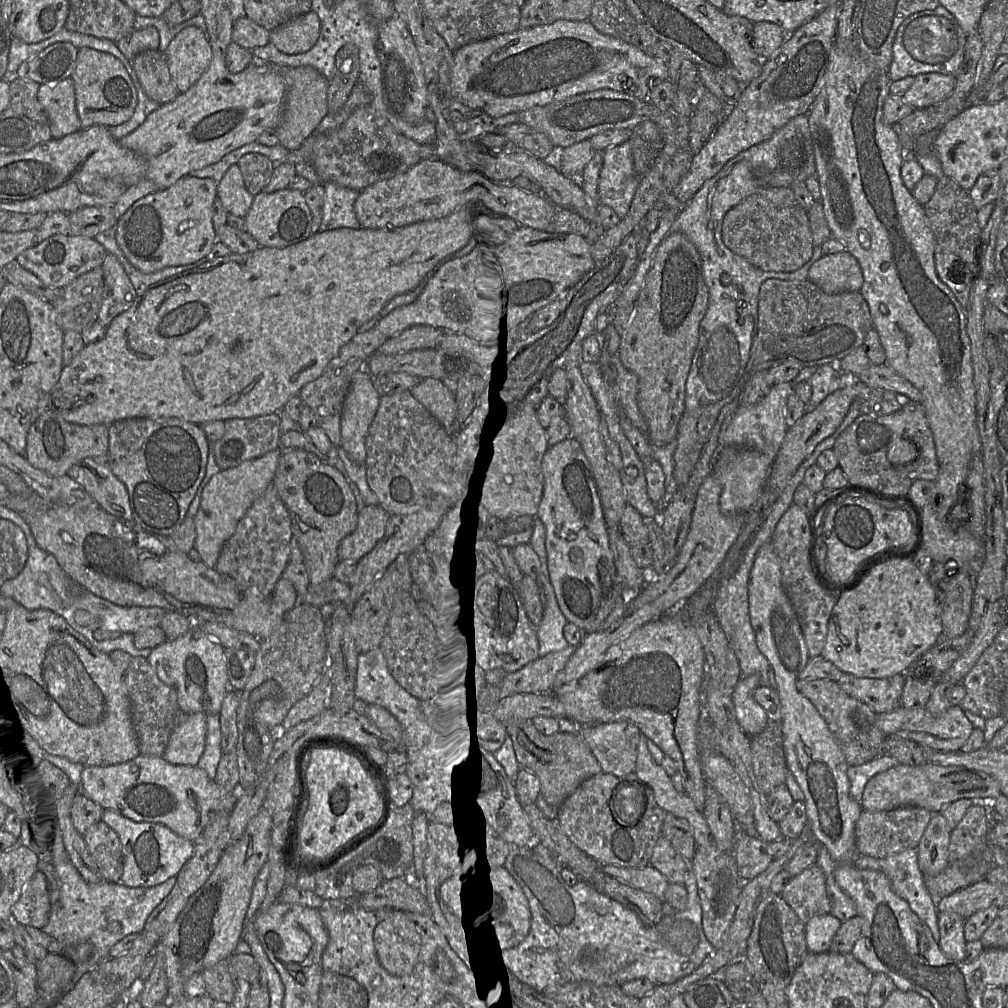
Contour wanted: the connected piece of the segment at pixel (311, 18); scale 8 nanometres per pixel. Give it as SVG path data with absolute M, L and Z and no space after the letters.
M311 10L271 30L270 43L285 54L301 54L314 47L320 31L320 18Z

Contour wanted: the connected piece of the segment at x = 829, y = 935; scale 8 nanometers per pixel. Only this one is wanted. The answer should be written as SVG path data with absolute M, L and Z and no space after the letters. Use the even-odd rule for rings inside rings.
M832 914L812 917L805 924L806 945L809 952L830 951L833 937L842 922Z

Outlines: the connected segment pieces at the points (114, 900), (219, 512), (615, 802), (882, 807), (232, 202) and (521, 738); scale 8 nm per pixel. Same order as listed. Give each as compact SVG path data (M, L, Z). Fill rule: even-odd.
M24 821L18 843L31 847L37 855L37 870L44 873L47 880L47 887L50 899L50 915L47 924L41 930L54 937L66 947L81 943L90 943L94 953L85 963L74 964L76 967L75 981L84 973L97 968L97 966L109 958L109 950L118 941L132 933L140 933L152 911L162 902L174 887L177 876L172 876L162 884L152 887L127 887L123 883L111 883L101 881L99 883L88 883L80 875L73 865L71 857L58 839L59 828L55 822L53 828L35 828L31 823Z
M280 450L270 451L261 457L244 461L236 467L218 472L205 486L199 509L194 517L196 526L194 548L208 567L216 567L221 550L234 534L239 521L273 482L279 458Z
M619 782L613 790L609 807L616 823L626 826L638 822L646 807L644 783Z
M931 762L920 766L898 764L876 774L867 782L861 804L868 811L890 811L904 806L916 806L935 814L962 798L989 803L1000 794L998 781L981 771L963 766L941 766Z
M232 164L217 184L217 197L230 214L244 217L254 196L247 190L238 164Z
M531 720L510 721L507 733L513 742L520 769L526 769L538 777L541 795L554 808L558 809L582 781L602 773L579 733L559 731L553 735L544 735L536 730Z

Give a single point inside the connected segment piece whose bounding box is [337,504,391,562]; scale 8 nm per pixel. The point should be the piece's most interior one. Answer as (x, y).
(372, 519)

